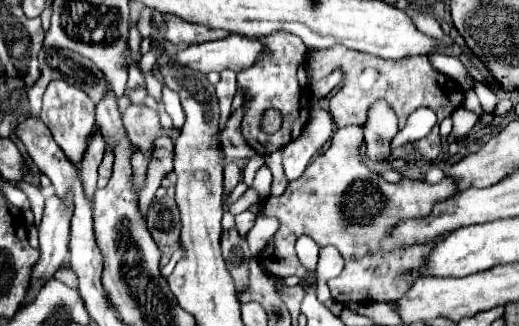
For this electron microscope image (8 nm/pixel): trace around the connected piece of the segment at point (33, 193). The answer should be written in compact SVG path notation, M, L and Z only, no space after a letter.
M33 184L19 186L19 188L27 194L27 198L31 202L31 210L35 214L35 226L39 226L39 222L43 218L43 194L41 194L41 190L37 190L37 186L33 186Z

